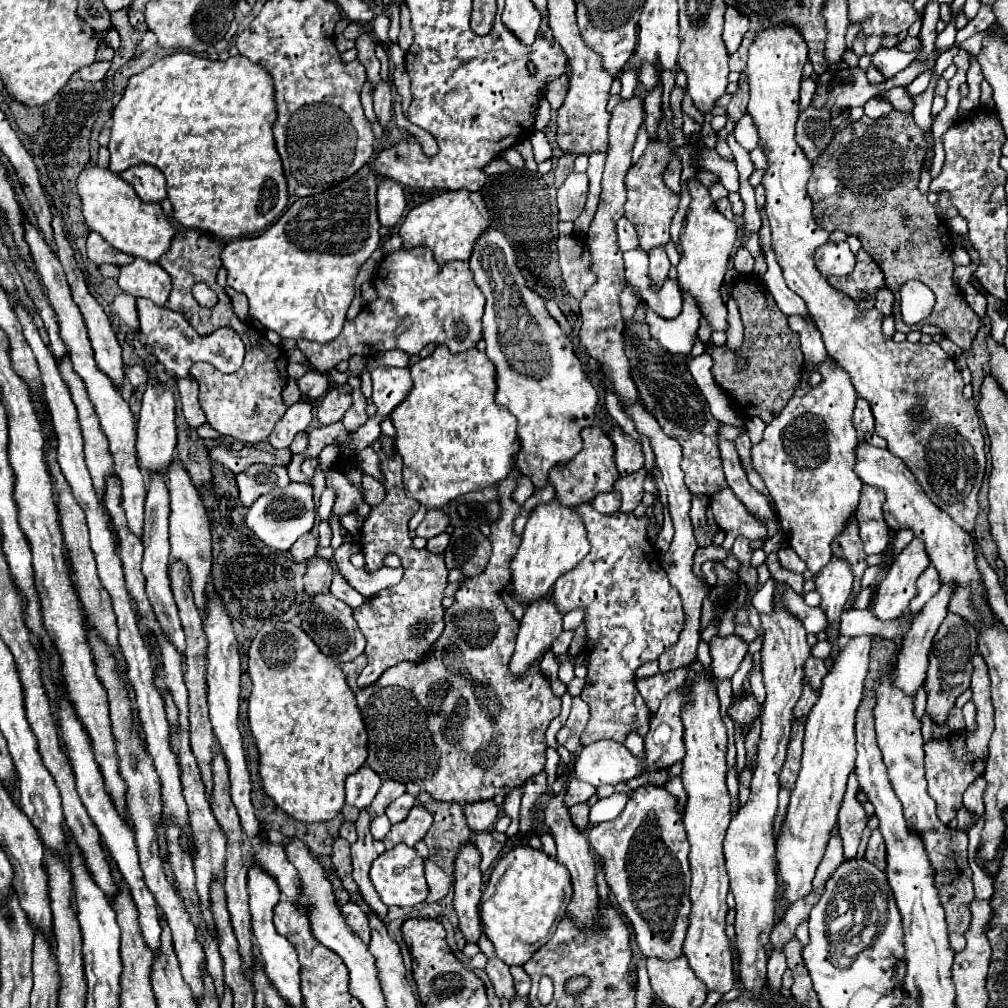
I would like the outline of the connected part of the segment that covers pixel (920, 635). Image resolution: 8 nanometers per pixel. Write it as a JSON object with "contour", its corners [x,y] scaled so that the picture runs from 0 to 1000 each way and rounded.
{"contour":[[[934,579],[932,587],[914,603],[914,609],[910,609],[910,613],[906,615],[904,623],[900,625],[898,633],[896,633],[896,639],[892,643],[892,649],[890,649],[890,665],[888,665],[888,681],[894,683],[898,688],[908,688],[910,683],[916,679],[918,675],[918,669],[920,669],[920,649],[922,649],[922,643],[924,643],[924,637],[926,637],[926,631],[930,627],[930,623],[934,621],[936,613],[939,611],[939,601],[941,601],[941,595],[947,587],[949,579]]]}

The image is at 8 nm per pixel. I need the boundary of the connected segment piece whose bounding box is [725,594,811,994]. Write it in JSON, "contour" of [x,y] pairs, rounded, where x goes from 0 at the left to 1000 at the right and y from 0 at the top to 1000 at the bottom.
{"contour":[[[775,591],[767,593],[767,607],[755,609],[757,625],[757,679],[761,694],[755,704],[755,734],[753,734],[753,758],[745,774],[745,790],[739,800],[733,802],[731,810],[725,813],[719,829],[719,853],[721,867],[725,873],[725,885],[729,889],[729,925],[731,925],[731,942],[735,952],[735,972],[737,978],[753,986],[761,970],[761,946],[759,937],[769,919],[769,883],[771,871],[767,865],[769,855],[769,833],[767,833],[767,810],[771,806],[771,788],[773,788],[773,768],[781,750],[781,738],[787,716],[787,702],[795,690],[795,675],[799,671],[797,659],[805,651],[805,643],[799,637],[799,623],[795,621],[789,609],[779,605]]]}

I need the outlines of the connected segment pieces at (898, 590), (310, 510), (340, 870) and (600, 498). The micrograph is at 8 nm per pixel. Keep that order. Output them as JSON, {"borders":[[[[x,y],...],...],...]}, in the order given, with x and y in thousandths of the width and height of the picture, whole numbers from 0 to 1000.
{"borders":[[[[906,534],[890,552],[888,558],[872,581],[870,593],[866,595],[866,609],[872,615],[888,615],[902,601],[906,589],[910,587],[910,573],[922,562],[920,546],[914,534]]],[[[289,478],[283,486],[269,486],[267,490],[257,492],[243,514],[245,522],[271,546],[287,546],[293,536],[313,522],[313,498],[311,498],[311,486],[309,480],[301,478]]],[[[334,831],[330,835],[330,859],[340,875],[340,881],[348,887],[348,889],[354,889],[356,883],[354,883],[354,877],[350,875],[348,871],[348,845],[346,845],[346,835],[340,833],[340,831]]],[[[598,488],[592,490],[590,496],[586,498],[586,502],[590,506],[594,506],[596,510],[608,510],[614,506],[614,490],[612,488]]]]}

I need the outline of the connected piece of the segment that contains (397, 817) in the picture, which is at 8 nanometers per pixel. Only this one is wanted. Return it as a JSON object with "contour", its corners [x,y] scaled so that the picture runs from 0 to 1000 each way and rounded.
{"contour":[[[402,786],[398,792],[390,794],[390,796],[384,800],[382,808],[386,810],[386,813],[388,813],[390,817],[394,817],[394,815],[398,815],[398,813],[404,812],[406,804],[410,802],[410,798],[412,798],[412,790],[408,790],[408,788]]]}

